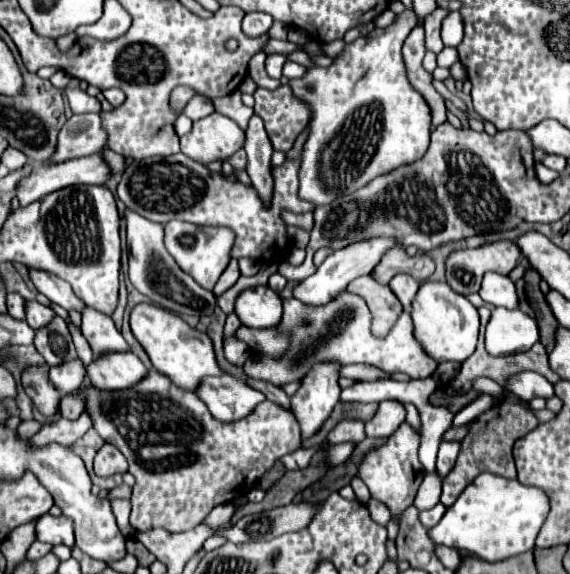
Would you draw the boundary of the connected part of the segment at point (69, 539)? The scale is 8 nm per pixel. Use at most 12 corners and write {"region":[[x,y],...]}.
{"region":[[45,514],[37,522],[37,540],[73,546],[69,518]]}

